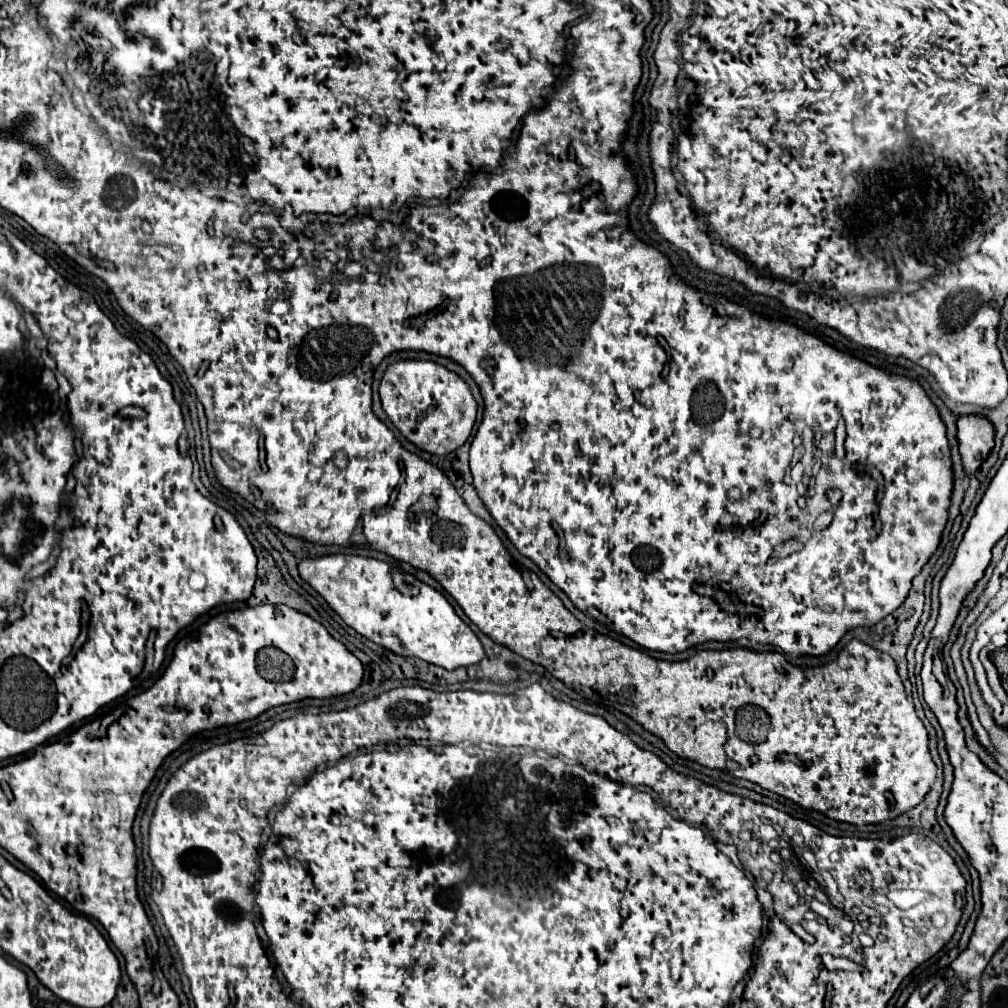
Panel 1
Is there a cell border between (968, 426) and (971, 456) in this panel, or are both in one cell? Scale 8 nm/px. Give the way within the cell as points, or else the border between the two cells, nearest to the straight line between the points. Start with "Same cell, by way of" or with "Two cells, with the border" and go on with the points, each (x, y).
Same cell, by way of (968, 441)

